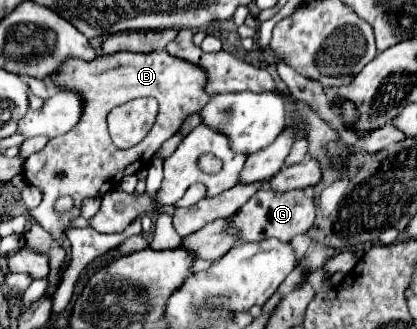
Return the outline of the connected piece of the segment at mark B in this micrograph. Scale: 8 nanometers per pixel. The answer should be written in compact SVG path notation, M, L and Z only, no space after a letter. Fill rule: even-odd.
M121 51L119 55L101 55L89 63L81 59L67 59L61 65L59 77L53 81L63 89L73 89L85 97L85 111L81 121L67 135L51 139L45 149L27 157L23 175L29 185L35 185L43 193L39 207L29 211L29 217L41 225L57 245L63 243L65 231L71 229L71 219L81 215L81 205L87 197L103 197L107 191L119 185L127 175L139 173L155 157L163 141L175 135L187 115L201 111L209 103L209 93L205 91L209 75L205 69L189 63L185 59L173 57L167 51L153 53L129 53ZM137 97L155 97L159 101L159 115L149 131L149 135L131 149L117 149L107 131L107 115L111 109L119 107ZM63 171L65 177L57 179L55 175ZM61 195L71 195L75 209L65 215L55 215L53 205Z

